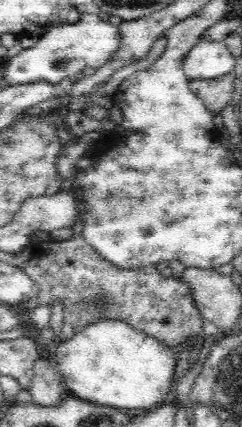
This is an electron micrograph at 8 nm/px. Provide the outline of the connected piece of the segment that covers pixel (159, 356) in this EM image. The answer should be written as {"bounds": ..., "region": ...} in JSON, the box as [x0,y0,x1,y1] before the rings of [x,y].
{"bounds":[56,320,178,409],"region":[[[103,320],[99,323],[93,323],[91,327],[83,329],[81,333],[76,333],[71,339],[62,339],[61,343],[56,350],[56,362],[58,363],[60,374],[63,376],[64,383],[68,387],[68,395],[85,400],[90,404],[107,405],[107,407],[117,407],[117,409],[153,409],[153,407],[159,407],[167,397],[167,393],[171,391],[171,385],[173,385],[173,377],[176,375],[178,353],[174,350],[174,347],[169,347],[164,341],[161,341],[153,335],[147,335],[142,331],[135,330],[128,323],[119,320]]]}

